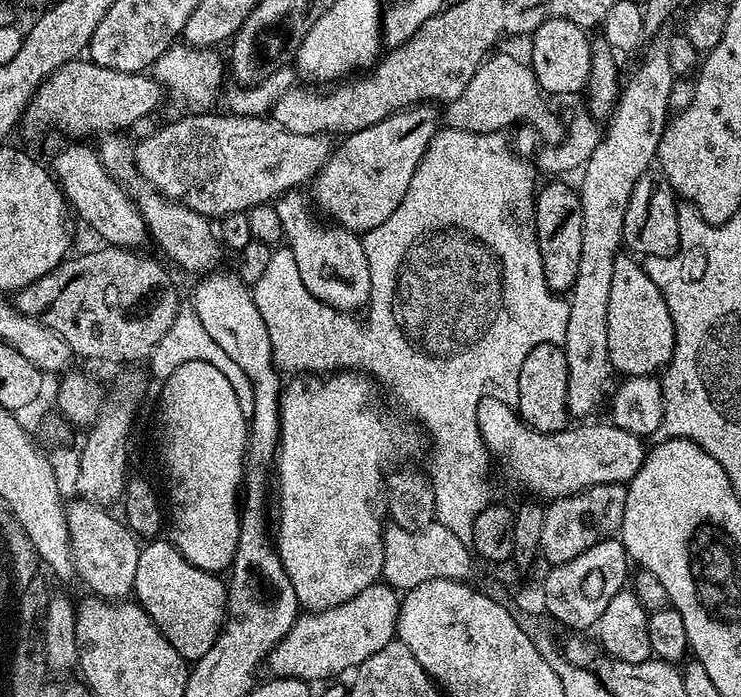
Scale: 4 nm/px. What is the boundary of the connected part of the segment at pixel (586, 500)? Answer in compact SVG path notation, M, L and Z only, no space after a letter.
M599 484L585 492L551 501L544 509L540 556L548 559L549 565L570 562L570 558L578 558L578 554L590 550L590 546L613 539L620 530L627 493L623 484Z

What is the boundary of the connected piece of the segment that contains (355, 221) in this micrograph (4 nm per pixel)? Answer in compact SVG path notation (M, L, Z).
M429 103L404 108L382 118L382 122L374 122L374 126L347 133L341 139L344 141L331 149L328 161L311 181L311 203L331 223L357 234L382 226L398 210L402 198L406 198L414 170L439 129L440 114L435 108Z

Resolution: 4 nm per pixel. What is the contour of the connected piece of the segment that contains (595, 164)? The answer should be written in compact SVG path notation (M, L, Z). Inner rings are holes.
M661 46L656 48L648 57L644 60L644 65L633 74L632 77L627 77L626 83L623 85L620 99L617 101L616 107L612 109L610 119L607 121L607 126L603 129L600 141L597 144L597 148L592 154L587 164L582 168L582 175L580 184L578 183L578 191L580 194L580 201L582 202L582 262L578 262L578 278L574 286L572 287L570 295L567 297L568 302L568 321L564 323L564 342L563 349L566 354L566 370L568 371L568 381L566 382L566 406L568 407L568 415L572 418L588 418L592 411L596 408L596 403L600 400L600 395L605 392L609 387L608 375L613 375L614 369L610 362L610 354L608 353L608 327L606 326L606 314L610 310L610 282L614 278L614 262L616 257L622 248L622 241L624 239L624 223L626 222L626 206L630 202L630 194L634 190L634 186L638 182L638 178L643 176L645 172L649 171L653 167L654 161L657 159L656 151L660 145L660 139L664 133L664 128L667 126L670 119L670 109L668 106L668 99L670 98L670 90L672 89L672 82L674 79L674 73L670 66L670 58L668 57L667 47Z

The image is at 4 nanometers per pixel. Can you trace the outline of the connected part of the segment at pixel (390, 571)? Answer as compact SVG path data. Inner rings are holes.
M438 522L427 524L420 532L408 532L393 523L384 529L384 565L380 575L383 583L401 593L409 592L414 586L422 586L422 582L438 578L467 581L472 572L472 560L474 556L469 545Z

